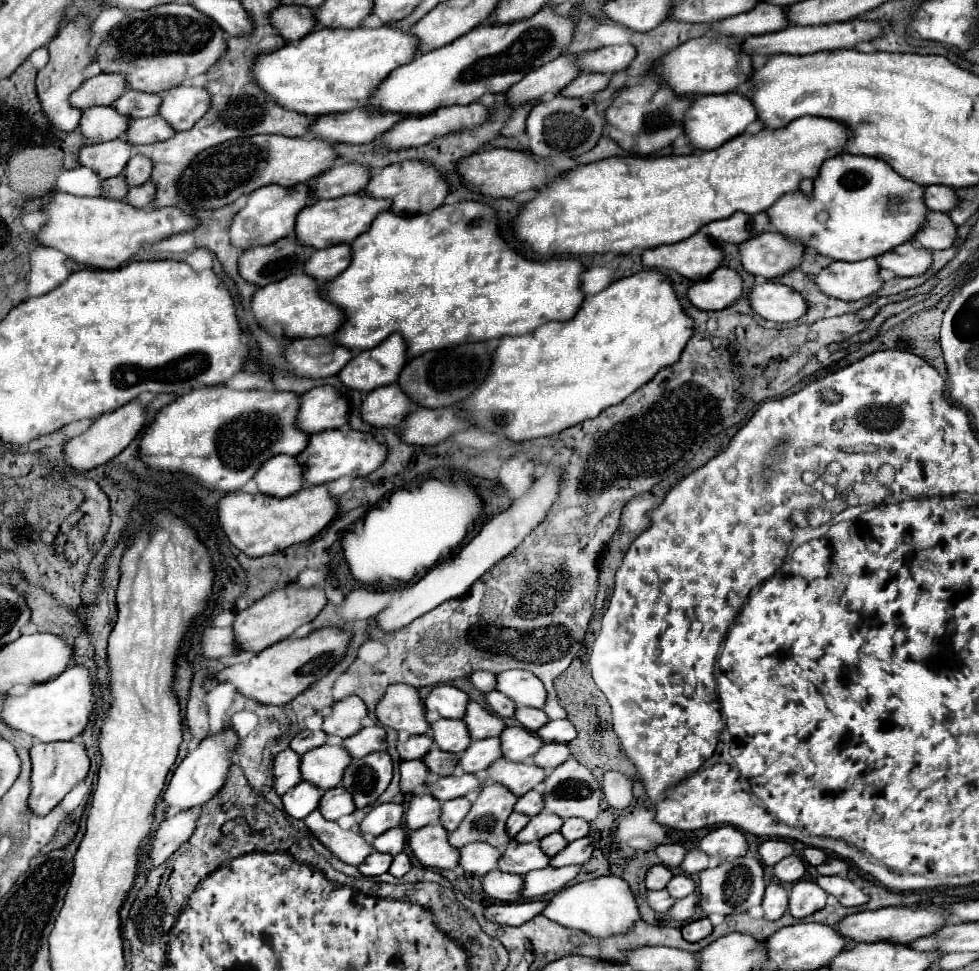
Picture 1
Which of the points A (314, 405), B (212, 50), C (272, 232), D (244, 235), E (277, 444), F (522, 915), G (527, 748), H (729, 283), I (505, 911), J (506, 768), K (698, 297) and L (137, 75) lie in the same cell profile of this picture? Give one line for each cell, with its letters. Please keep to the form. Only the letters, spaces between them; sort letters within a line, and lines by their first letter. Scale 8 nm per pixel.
A
B L
C D
E
F I
G
H K
J

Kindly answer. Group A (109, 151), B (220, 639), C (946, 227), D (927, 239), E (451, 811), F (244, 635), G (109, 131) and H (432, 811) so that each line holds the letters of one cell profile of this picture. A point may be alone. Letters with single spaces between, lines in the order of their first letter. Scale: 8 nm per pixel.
A
B
C D
E
F
G
H

